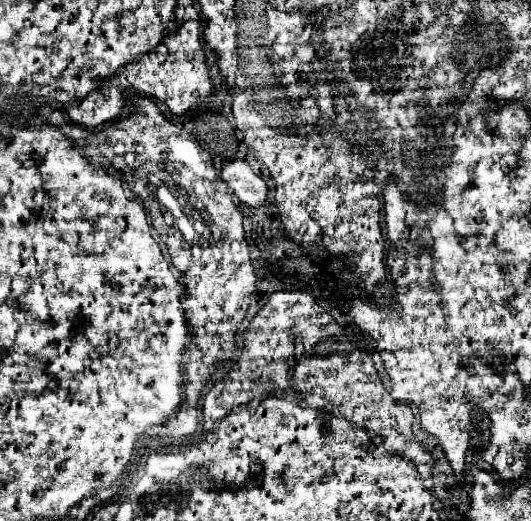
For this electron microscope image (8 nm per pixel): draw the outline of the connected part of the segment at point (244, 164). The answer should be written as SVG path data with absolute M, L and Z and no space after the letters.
M231 160L221 168L221 180L233 190L233 194L247 206L259 206L265 202L267 186L249 168L247 160Z

